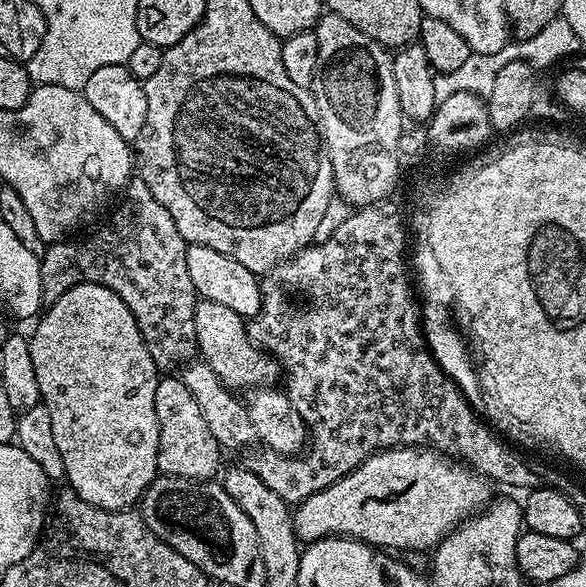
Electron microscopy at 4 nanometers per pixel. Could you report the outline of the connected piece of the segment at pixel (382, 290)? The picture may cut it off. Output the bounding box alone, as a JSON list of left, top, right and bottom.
[245,199,540,503]

